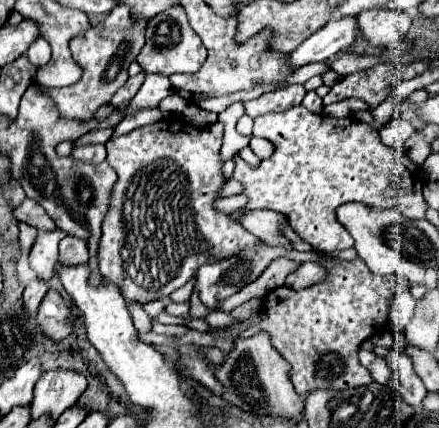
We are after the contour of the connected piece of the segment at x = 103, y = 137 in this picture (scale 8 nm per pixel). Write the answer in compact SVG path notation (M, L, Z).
M105 128L105 129L95 129L92 130L77 140L74 141L73 149L79 145L87 144L106 144L106 142L111 138L114 132L114 128Z

